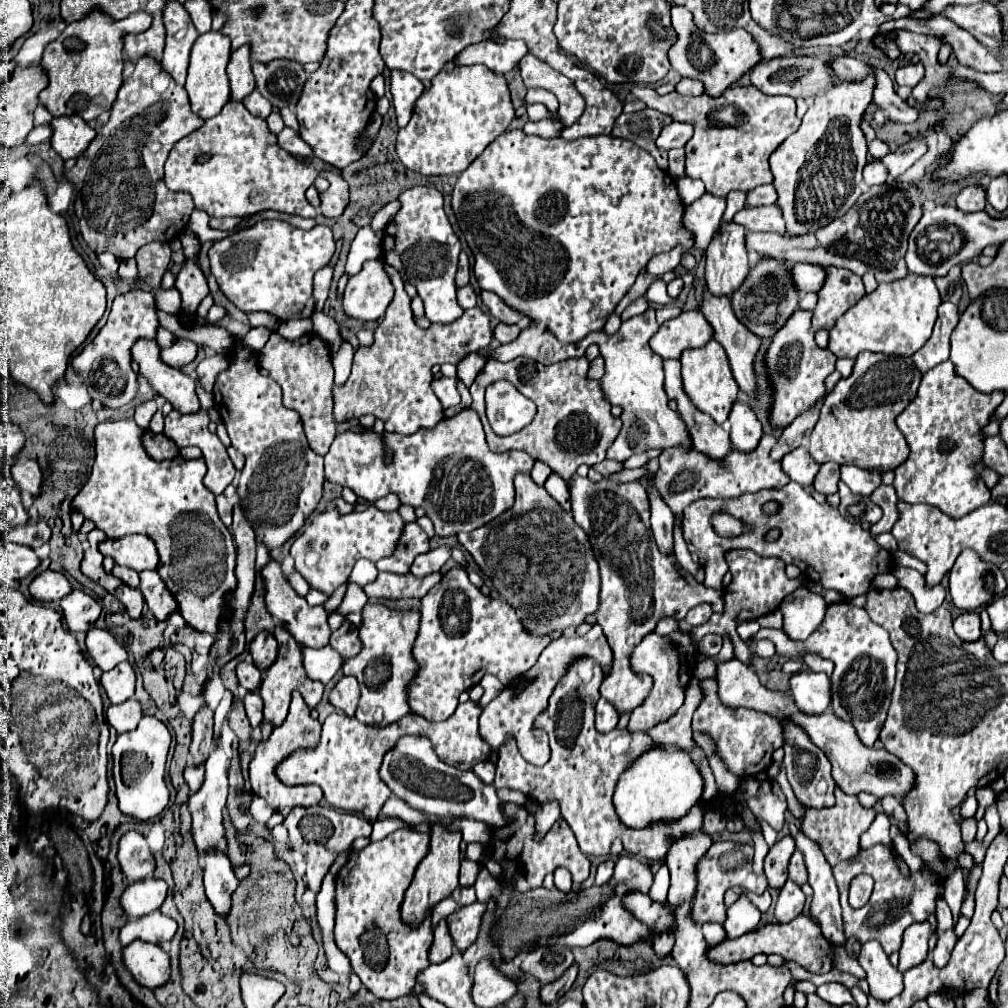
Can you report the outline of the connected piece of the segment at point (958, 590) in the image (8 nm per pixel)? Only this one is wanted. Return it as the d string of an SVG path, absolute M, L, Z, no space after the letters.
M966 549L962 555L958 555L950 571L948 585L952 603L958 609L978 611L994 597L1002 595L1004 589L1006 581L996 565L980 561L980 557L972 549Z

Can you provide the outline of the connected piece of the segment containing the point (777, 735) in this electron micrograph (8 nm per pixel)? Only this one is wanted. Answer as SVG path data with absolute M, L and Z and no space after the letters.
M704 679L702 683L704 699L700 707L694 711L692 729L708 733L716 743L716 755L724 761L730 773L738 777L748 777L762 773L772 763L772 751L782 747L782 727L780 721L770 717L768 713L758 713L754 709L730 709L718 701L716 681Z

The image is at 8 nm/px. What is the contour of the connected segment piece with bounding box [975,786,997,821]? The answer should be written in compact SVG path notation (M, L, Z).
M989 786L977 788L975 795L979 804L976 812L976 821L979 821L983 818L986 808L996 801L997 795Z

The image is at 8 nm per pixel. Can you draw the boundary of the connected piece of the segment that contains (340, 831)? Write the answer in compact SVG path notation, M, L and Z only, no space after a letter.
M314 805L314 807L294 807L282 821L282 825L288 829L288 845L292 851L300 851L306 861L306 885L314 893L320 891L320 883L324 875L330 871L332 863L340 855L340 851L348 851L350 843L356 837L370 837L372 825L364 817L342 813L334 807L326 805Z

